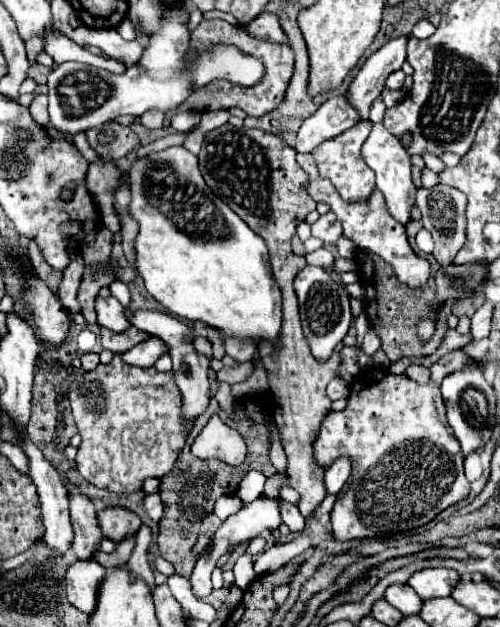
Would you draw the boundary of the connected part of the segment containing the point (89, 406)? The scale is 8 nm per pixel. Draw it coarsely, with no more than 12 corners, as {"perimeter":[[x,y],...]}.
{"perimeter":[[115,354],[67,396],[87,482],[135,492],[191,428],[173,372]]}

